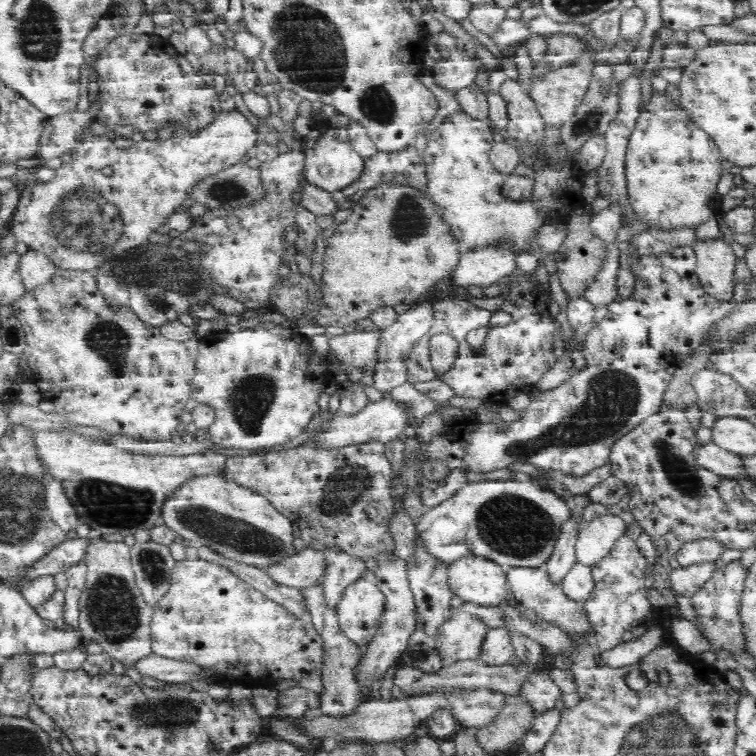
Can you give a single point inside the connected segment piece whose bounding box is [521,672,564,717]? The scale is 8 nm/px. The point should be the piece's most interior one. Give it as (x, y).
(540, 689)

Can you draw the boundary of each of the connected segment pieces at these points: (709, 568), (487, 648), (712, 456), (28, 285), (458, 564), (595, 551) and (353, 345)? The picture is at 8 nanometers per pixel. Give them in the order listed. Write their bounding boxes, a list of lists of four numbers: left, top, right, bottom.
[[669,562,716,597],[479,627,514,666],[694,442,748,479],[18,249,58,292],[448,556,508,606],[575,513,628,567],[329,330,382,368]]

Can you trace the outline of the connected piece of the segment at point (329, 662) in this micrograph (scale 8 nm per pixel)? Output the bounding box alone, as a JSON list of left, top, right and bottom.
[301,585,363,717]

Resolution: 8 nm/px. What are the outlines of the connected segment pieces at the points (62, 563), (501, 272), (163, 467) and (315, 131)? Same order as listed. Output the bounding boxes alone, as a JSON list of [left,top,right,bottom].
[[27,534,93,581],[449,246,516,288],[38,430,227,536],[302,119,366,193]]

